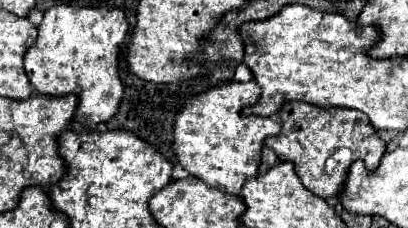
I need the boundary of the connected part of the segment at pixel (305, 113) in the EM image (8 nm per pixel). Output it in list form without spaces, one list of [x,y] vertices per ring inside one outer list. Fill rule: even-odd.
[[[289,101],[279,111],[279,117],[283,119],[283,129],[277,137],[265,139],[265,145],[277,153],[279,161],[293,161],[301,183],[323,199],[335,199],[341,195],[347,171],[357,159],[363,159],[369,171],[373,171],[385,155],[385,141],[377,135],[369,117],[357,109],[321,109],[311,103]]]

